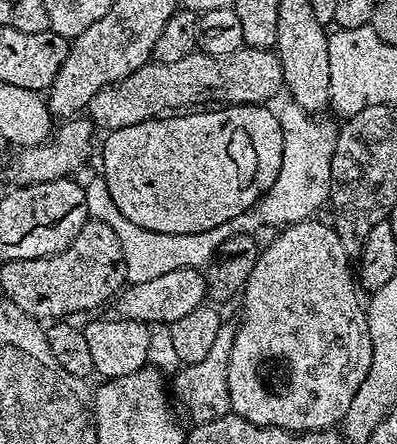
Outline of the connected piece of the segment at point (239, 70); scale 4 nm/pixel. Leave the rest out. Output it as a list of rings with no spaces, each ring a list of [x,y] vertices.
[[[242,46],[236,53],[227,55],[206,55],[196,49],[188,57],[171,63],[144,64],[140,69],[128,73],[120,81],[100,89],[96,97],[92,97],[88,108],[88,118],[95,128],[109,133],[116,129],[124,129],[128,125],[140,125],[145,119],[161,119],[171,113],[193,108],[195,105],[266,105],[278,94],[283,94],[282,70],[277,50],[268,47]]]

